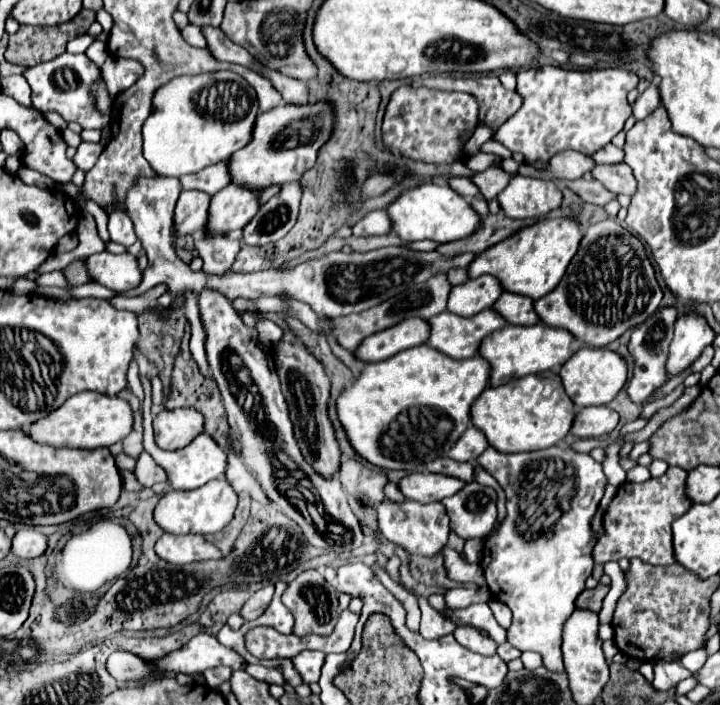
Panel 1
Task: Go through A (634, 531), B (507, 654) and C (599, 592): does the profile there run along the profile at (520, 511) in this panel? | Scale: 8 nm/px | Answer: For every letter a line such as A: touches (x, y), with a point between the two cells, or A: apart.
A: touches (593, 550)
B: touches (514, 646)
C: touches (578, 595)

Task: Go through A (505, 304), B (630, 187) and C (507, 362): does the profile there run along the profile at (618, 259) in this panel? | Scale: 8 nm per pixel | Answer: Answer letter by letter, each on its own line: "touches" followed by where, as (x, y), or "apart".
A: touches (535, 312)
B: apart
C: touches (559, 328)

